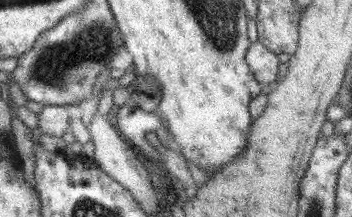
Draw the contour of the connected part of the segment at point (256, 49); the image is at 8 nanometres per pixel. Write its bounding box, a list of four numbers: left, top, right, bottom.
[245,41,282,86]

